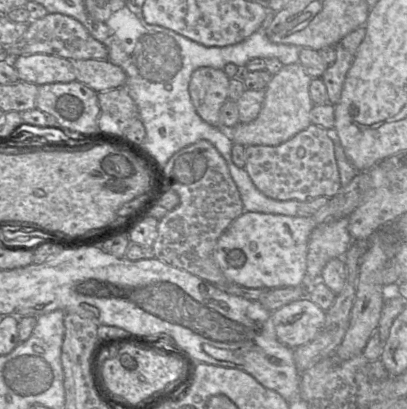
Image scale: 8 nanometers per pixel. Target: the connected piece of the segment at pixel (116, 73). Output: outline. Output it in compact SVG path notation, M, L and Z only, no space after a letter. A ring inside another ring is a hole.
M72 60L76 80L98 92L124 86L127 75L109 60Z

